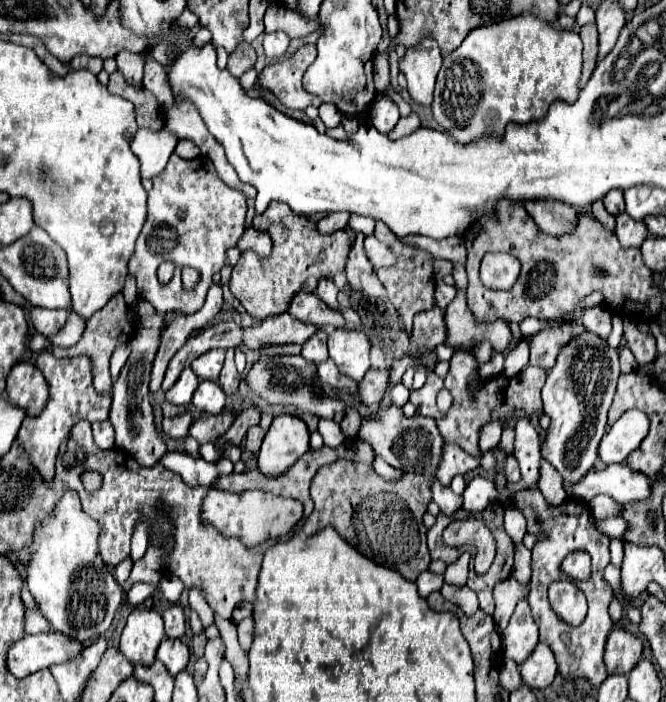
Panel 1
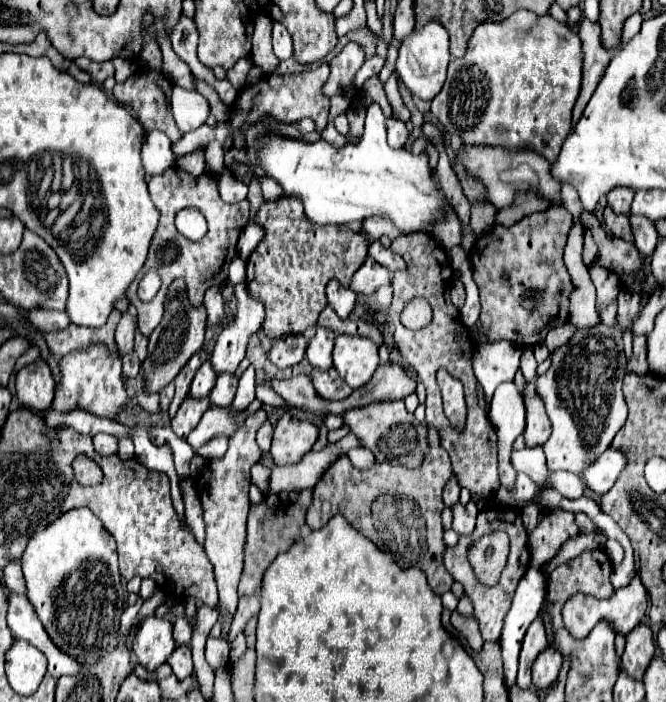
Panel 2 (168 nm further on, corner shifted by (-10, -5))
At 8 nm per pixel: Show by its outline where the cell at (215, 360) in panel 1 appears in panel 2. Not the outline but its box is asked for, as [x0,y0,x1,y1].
[210,283,264,375]

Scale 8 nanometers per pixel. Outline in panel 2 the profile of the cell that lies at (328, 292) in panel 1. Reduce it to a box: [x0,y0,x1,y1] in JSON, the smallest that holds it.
[326,281,356,319]

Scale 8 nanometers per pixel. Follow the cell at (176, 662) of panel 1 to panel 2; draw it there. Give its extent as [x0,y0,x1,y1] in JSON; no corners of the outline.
[168,645,194,681]

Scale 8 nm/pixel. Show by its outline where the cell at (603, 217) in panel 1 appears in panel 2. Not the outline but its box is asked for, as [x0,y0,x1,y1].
[604,207,632,241]

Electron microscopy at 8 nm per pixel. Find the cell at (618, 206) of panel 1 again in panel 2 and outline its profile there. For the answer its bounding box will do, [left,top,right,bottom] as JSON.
[608,187,634,215]

